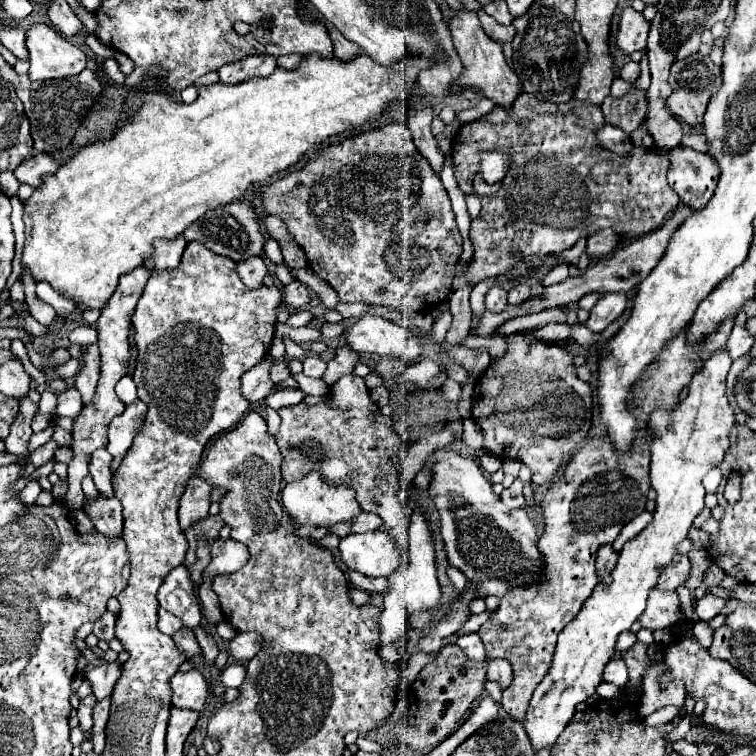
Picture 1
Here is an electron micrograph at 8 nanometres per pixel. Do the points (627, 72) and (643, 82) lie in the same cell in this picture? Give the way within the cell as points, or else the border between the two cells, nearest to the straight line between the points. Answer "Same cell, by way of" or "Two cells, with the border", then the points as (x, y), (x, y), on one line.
Two cells, with the border (631, 84), (634, 84), (638, 80), (638, 77), (640, 76), (639, 63)

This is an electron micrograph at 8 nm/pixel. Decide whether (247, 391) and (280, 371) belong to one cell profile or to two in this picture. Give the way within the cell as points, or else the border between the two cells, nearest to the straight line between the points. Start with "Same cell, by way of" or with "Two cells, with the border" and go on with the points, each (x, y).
Two cells, with the border (273, 360), (273, 367), (271, 368), (270, 374), (271, 380), (274, 382), (275, 388)

